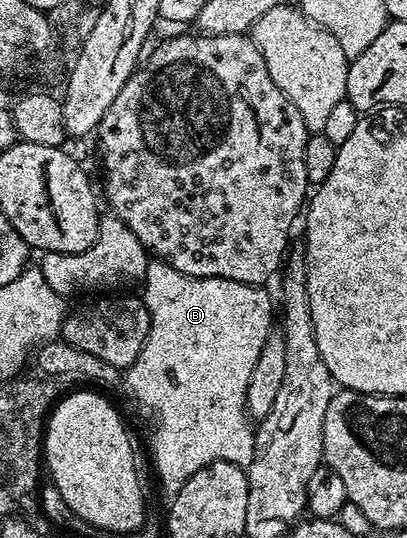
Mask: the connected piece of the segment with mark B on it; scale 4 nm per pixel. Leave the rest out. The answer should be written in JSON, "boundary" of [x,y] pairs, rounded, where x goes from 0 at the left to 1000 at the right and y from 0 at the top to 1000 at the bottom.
{"boundary":[[[366,481],[364,500],[349,522],[349,556],[369,584],[369,613],[339,665],[310,686],[310,714],[314,706],[314,729],[356,758],[373,766],[386,781],[383,797],[373,803],[373,862],[383,868],[383,885],[393,890],[398,905],[413,918],[428,918],[447,911],[447,903],[496,866],[516,866],[516,859],[553,855],[592,866],[607,866],[624,851],[624,829],[629,807],[614,786],[609,760],[600,757],[604,747],[604,717],[614,717],[614,695],[624,690],[624,673],[634,673],[634,658],[644,658],[644,643],[654,643],[654,628],[673,617],[673,558],[658,552],[658,535],[634,528],[597,528],[595,524],[565,524],[555,517],[477,517],[428,502],[403,483]]]}

